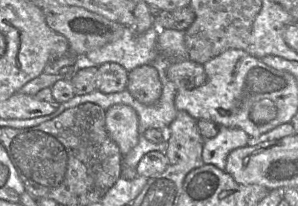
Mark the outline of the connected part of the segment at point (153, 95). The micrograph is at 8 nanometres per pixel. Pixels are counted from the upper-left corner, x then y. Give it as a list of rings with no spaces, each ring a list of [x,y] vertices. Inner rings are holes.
[[[150,64],[129,71],[127,90],[142,104],[156,104],[162,95],[162,83],[156,68]]]

